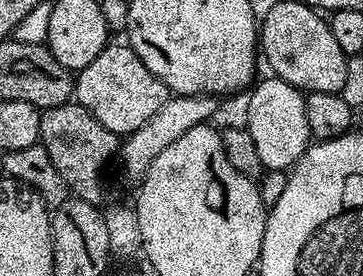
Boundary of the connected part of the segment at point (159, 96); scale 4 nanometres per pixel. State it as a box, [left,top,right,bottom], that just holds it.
[75,45,171,136]

